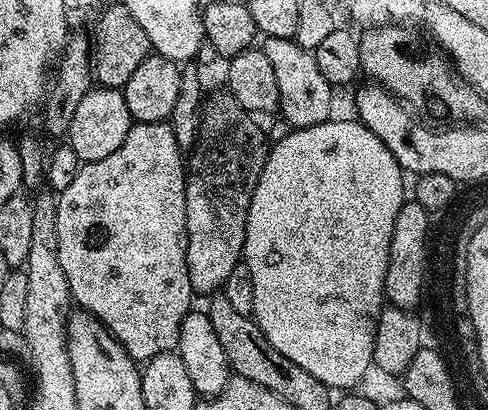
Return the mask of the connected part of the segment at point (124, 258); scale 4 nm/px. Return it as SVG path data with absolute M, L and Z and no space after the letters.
M134 122L115 153L103 161L82 163L75 181L56 196L59 265L63 265L72 302L95 316L135 361L173 351L185 316L194 306L195 292L185 256L186 174L171 123Z

